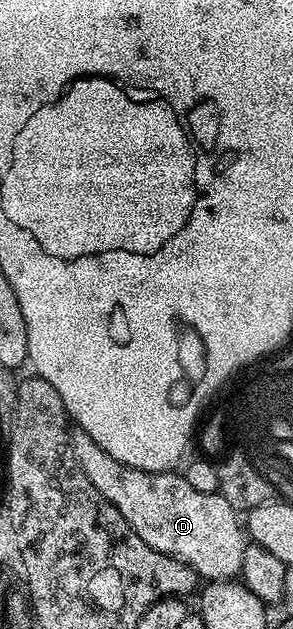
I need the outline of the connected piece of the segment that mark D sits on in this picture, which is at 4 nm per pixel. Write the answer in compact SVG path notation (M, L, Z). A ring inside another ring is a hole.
M80 429L72 433L71 446L93 488L129 520L145 544L192 566L203 580L231 580L242 571L245 530L240 515L220 493L197 492L179 472L138 470L121 464Z

